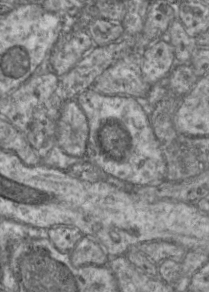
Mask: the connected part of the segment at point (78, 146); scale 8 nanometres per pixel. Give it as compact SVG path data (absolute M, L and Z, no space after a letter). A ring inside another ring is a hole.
M76 99L63 102L57 122L56 143L68 155L86 156L88 122Z

